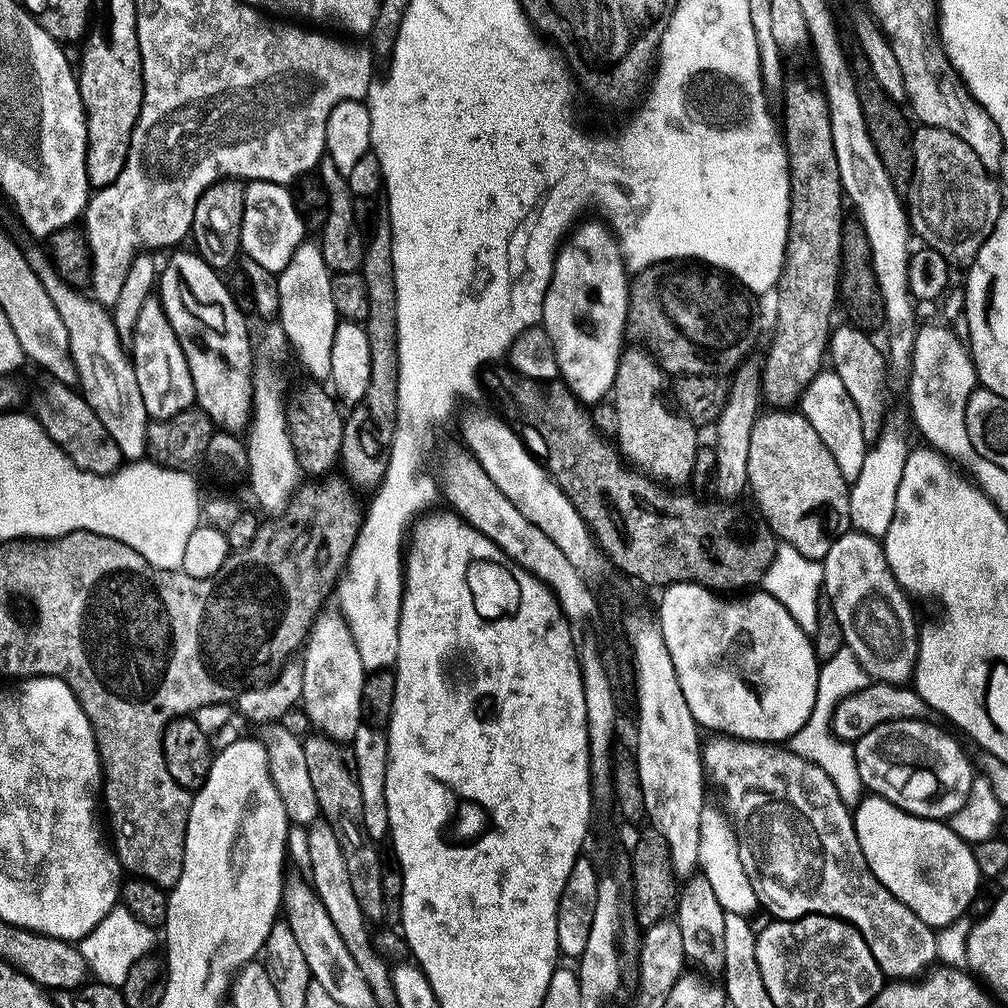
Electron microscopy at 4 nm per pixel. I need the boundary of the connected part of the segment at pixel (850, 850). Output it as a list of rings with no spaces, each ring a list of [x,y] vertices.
[[[712,738],[709,744],[707,741],[702,748],[702,757],[711,783],[721,784],[728,799],[734,799],[736,792],[744,792],[736,800],[736,816],[734,815],[736,839],[740,841],[740,861],[744,867],[744,873],[750,878],[754,890],[766,905],[766,912],[768,908],[773,921],[801,920],[807,916],[832,916],[835,920],[844,920],[848,924],[853,924],[862,934],[862,938],[866,938],[866,942],[870,946],[870,950],[874,954],[884,977],[892,982],[915,982],[921,979],[937,963],[939,954],[938,942],[936,941],[937,933],[910,906],[899,901],[871,872],[866,858],[863,857],[862,846],[859,845],[859,840],[856,837],[853,809],[848,808],[846,802],[842,802],[842,794],[838,794],[838,786],[834,786],[834,782],[830,782],[830,778],[826,778],[824,770],[814,766],[808,760],[803,760],[801,756],[793,755],[791,751],[781,750],[776,746],[750,744],[747,740],[734,740],[731,738]]]

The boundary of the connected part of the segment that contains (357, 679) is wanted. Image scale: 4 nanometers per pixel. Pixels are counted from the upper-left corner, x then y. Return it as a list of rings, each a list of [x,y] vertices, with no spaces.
[[[324,612],[318,616],[306,641],[304,653],[303,698],[302,708],[305,708],[309,720],[321,735],[341,744],[353,743],[358,730],[364,725],[362,714],[362,691],[367,668],[358,653],[352,631],[339,613]]]

